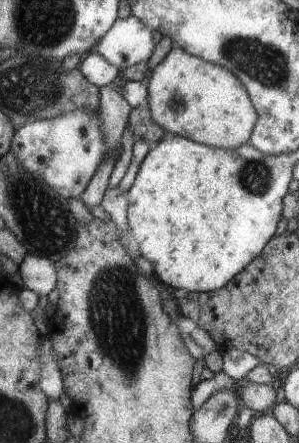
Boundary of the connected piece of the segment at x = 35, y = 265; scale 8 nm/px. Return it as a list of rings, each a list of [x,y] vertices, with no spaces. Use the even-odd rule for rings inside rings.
[[[27,254],[18,266],[25,288],[39,296],[49,294],[56,287],[56,264],[45,257]]]

